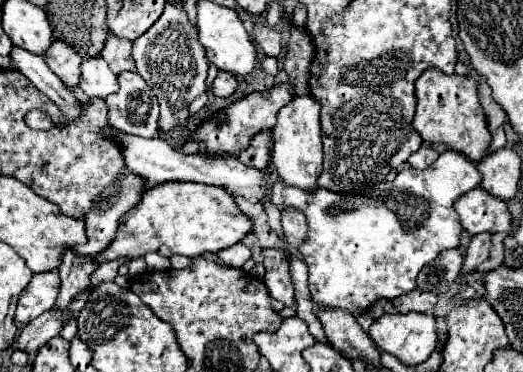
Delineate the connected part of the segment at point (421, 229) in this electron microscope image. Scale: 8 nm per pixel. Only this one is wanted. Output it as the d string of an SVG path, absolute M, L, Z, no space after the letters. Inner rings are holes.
M445 151L431 167L423 171L407 167L393 183L381 181L365 195L341 195L329 189L309 195L283 181L277 181L269 195L277 209L291 203L307 217L307 238L297 251L309 269L315 311L345 309L351 315L361 315L379 299L393 301L413 291L417 273L431 259L445 249L459 247L463 227L453 203L475 187L479 187L477 165L457 151Z

